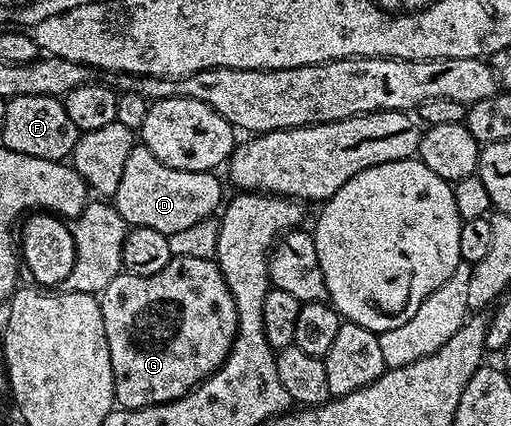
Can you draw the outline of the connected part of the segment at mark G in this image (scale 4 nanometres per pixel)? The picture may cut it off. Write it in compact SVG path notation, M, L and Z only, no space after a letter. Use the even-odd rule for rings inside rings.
M191 256L172 257L163 268L163 272L155 272L155 276L135 276L124 272L115 276L111 284L101 291L99 295L101 311L103 312L103 328L107 332L107 348L111 352L111 372L113 373L113 396L116 405L123 410L142 410L145 406L158 406L164 402L174 402L176 398L182 398L189 393L194 386L201 385L206 378L215 373L225 357L229 355L229 349L233 347L233 340L237 336L237 309L235 300L227 288L227 280L223 272L218 268L214 259L195 259Z

